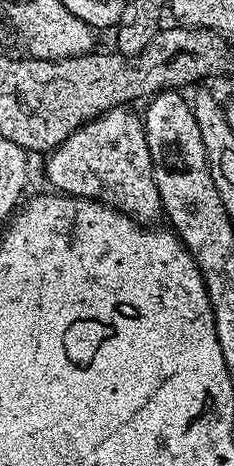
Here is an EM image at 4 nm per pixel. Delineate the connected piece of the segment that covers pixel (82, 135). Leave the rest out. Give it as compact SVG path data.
M128 107L110 109L78 127L78 131L47 154L44 173L53 190L70 197L88 197L125 213L133 221L152 223L162 213L158 183L154 183L143 120L130 110Z

